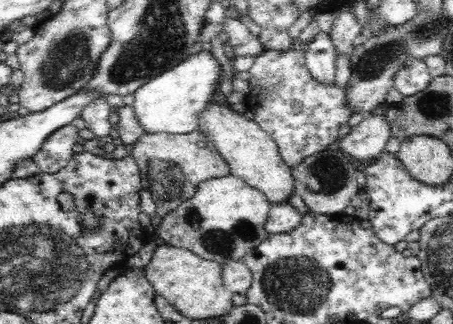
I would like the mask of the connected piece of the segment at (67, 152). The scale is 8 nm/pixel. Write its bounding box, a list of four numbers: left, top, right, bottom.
[32,123,79,174]

